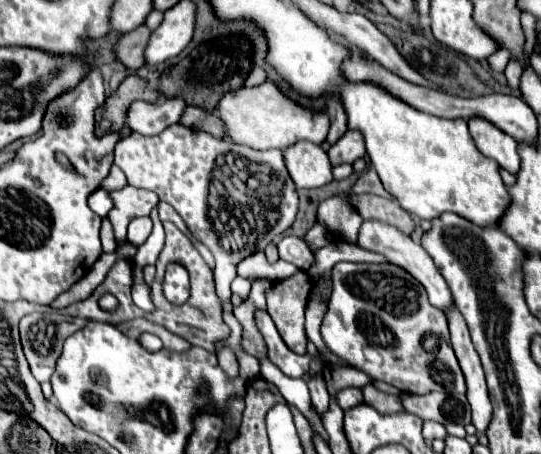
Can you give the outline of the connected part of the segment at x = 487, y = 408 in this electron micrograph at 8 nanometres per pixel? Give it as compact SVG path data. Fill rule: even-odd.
M455 304L445 312L445 316L449 322L451 344L453 344L455 356L465 374L467 398L469 398L469 404L473 410L473 426L477 428L477 432L485 432L489 426L489 420L491 420L491 402L487 396L487 386L485 386L485 376L483 376L479 356L471 344L467 324L465 324L461 312L455 308Z

